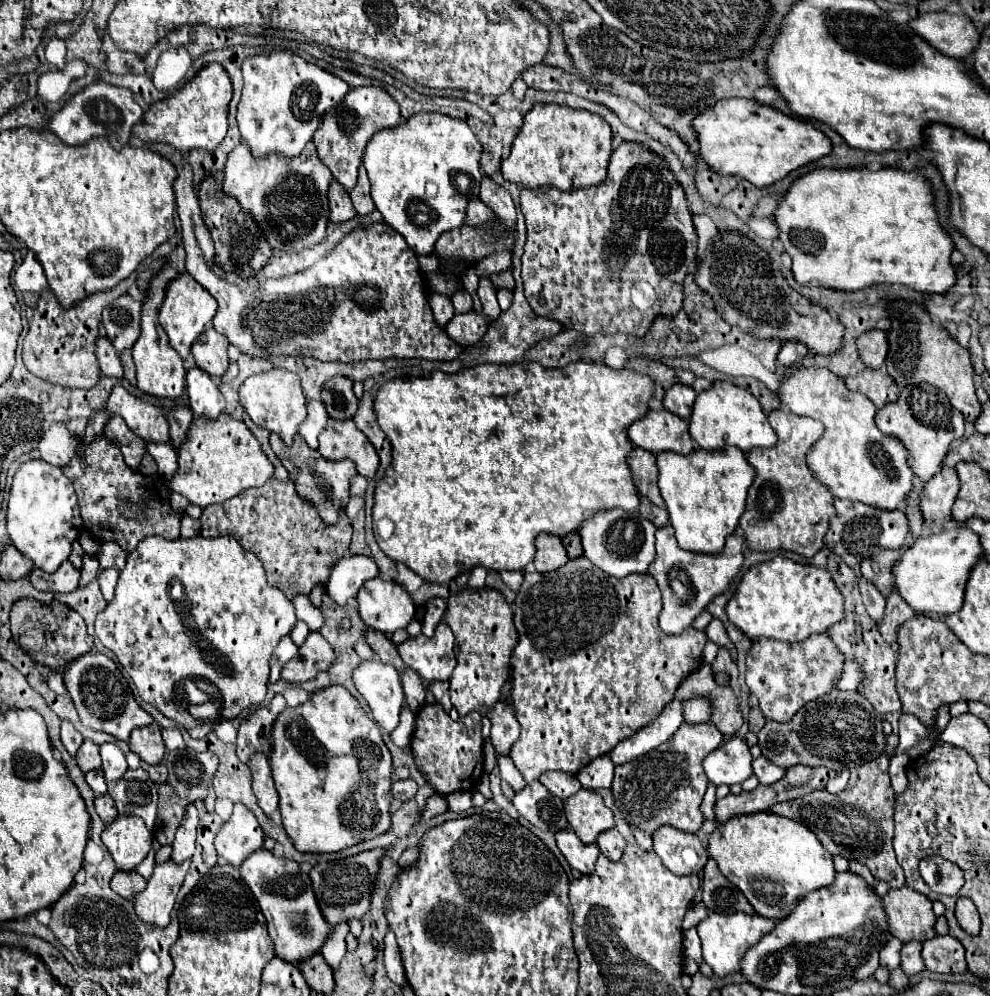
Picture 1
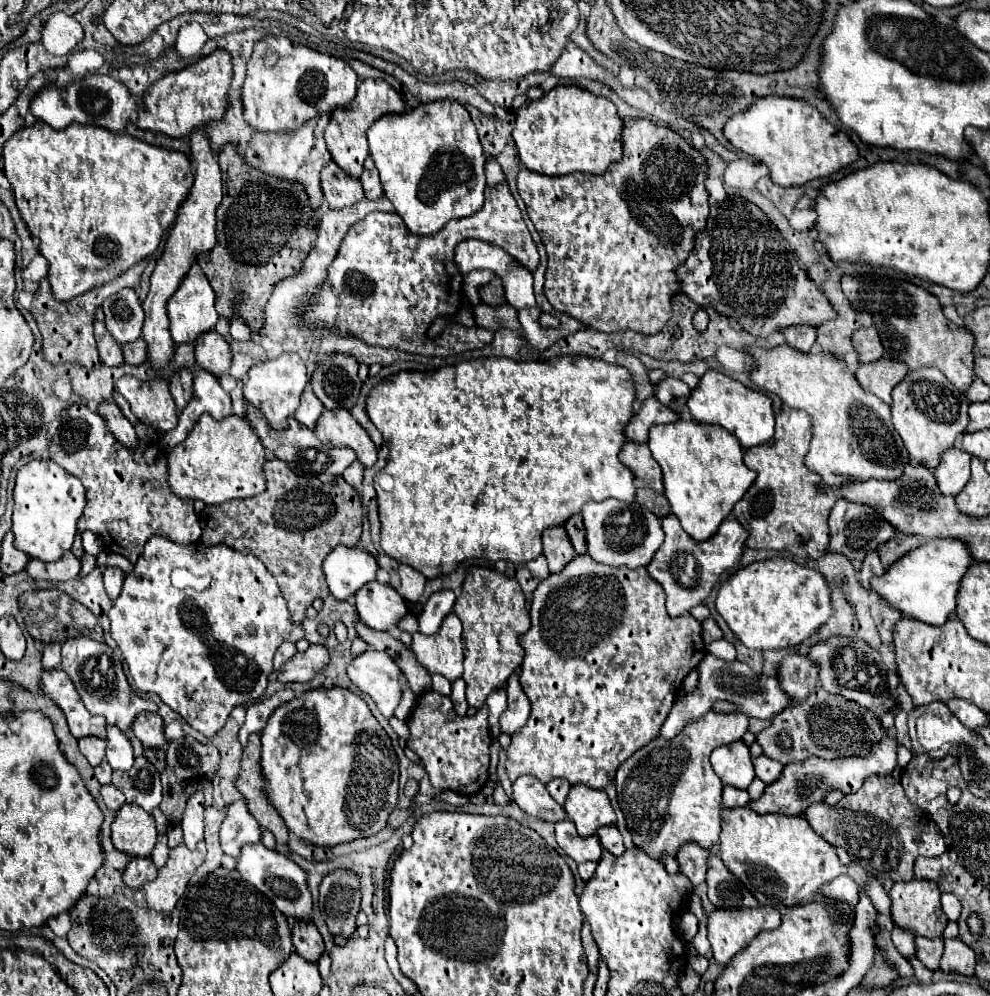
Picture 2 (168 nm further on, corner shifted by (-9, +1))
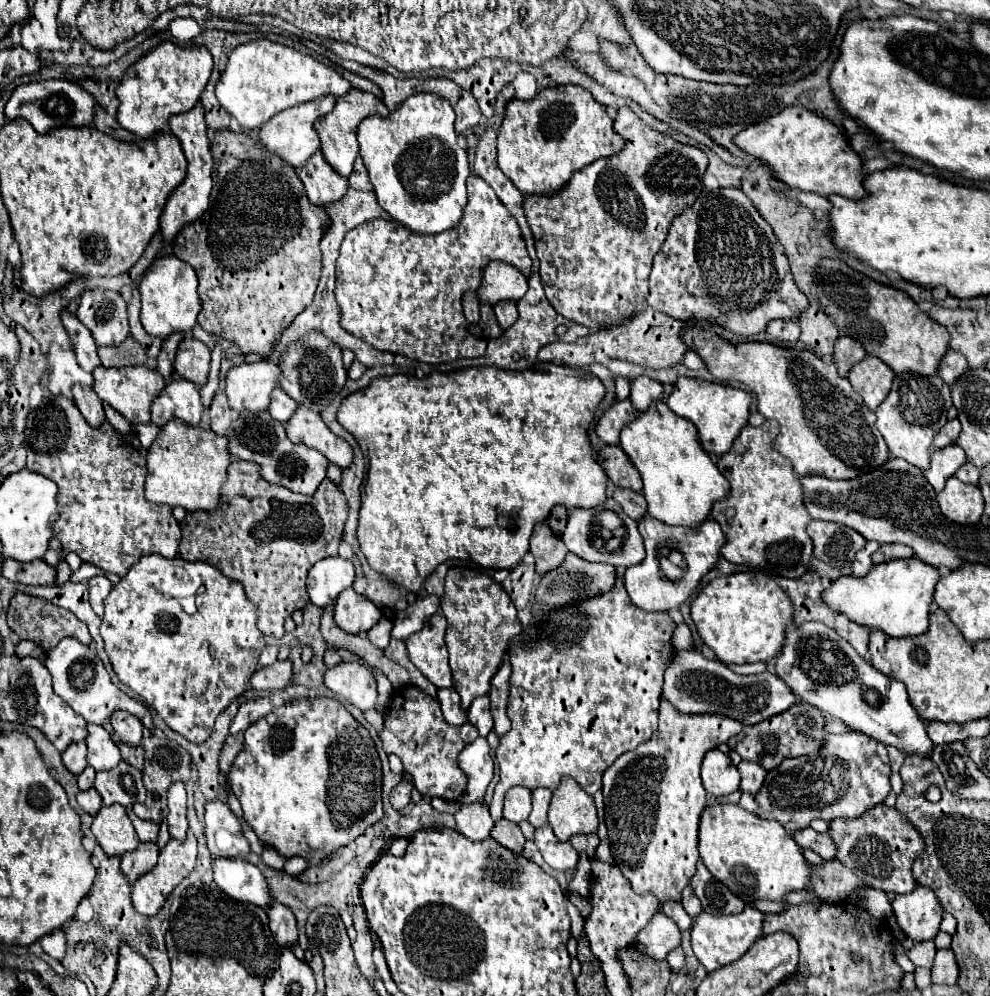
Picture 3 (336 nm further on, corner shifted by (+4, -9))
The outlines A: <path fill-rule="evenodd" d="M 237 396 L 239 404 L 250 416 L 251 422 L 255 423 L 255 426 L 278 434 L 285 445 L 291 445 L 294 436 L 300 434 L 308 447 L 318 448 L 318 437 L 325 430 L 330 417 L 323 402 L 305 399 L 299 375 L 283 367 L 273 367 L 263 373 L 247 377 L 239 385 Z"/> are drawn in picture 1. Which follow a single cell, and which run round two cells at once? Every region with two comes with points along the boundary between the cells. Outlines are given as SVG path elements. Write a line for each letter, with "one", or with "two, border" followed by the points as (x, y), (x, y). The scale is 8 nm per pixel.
A: two, border (307, 400), (305, 402), (305, 416), (297, 427), (298, 433)

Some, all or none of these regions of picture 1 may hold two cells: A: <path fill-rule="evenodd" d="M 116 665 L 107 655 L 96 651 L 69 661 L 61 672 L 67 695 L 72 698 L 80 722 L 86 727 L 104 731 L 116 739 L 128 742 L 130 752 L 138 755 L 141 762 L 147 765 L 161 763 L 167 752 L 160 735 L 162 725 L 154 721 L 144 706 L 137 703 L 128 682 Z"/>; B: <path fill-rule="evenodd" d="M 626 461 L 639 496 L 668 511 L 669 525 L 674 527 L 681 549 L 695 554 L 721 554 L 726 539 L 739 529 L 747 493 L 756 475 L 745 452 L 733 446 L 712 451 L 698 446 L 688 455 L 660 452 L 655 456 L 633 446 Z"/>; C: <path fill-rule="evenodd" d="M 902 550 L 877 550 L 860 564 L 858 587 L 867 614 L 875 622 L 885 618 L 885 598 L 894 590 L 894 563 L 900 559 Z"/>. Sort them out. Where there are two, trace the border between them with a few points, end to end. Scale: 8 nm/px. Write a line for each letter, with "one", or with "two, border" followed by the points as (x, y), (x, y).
A: two, border (154, 721), (136, 727), (130, 733), (128, 741)
B: two, border (655, 456), (655, 465), (658, 471), (656, 484), (665, 506)
C: two, border (858, 574), (867, 578), (885, 597)

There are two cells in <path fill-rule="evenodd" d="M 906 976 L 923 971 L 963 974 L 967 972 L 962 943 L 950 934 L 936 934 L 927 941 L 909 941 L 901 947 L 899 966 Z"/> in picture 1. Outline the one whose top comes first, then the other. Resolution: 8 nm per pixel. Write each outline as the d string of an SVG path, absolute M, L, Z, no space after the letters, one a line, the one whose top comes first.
M936 934L933 939L924 941L921 954L925 971L939 974L967 972L964 946L950 934Z
M909 941L901 947L900 968L906 976L916 975L925 971L921 951L923 942Z

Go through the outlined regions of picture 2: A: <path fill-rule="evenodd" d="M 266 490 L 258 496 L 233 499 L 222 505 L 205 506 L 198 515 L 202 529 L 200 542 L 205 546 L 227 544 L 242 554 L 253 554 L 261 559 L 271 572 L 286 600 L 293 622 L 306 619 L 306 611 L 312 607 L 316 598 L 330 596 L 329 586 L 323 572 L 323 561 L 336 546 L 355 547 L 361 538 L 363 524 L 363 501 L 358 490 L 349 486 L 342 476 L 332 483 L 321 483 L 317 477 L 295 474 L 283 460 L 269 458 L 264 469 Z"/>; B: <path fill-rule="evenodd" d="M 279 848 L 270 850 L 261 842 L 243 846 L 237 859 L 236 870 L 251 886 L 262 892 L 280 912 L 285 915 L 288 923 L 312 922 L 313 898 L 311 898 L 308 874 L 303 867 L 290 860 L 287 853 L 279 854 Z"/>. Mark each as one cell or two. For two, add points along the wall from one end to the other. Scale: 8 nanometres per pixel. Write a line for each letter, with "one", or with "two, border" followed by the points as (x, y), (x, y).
A: one
B: one

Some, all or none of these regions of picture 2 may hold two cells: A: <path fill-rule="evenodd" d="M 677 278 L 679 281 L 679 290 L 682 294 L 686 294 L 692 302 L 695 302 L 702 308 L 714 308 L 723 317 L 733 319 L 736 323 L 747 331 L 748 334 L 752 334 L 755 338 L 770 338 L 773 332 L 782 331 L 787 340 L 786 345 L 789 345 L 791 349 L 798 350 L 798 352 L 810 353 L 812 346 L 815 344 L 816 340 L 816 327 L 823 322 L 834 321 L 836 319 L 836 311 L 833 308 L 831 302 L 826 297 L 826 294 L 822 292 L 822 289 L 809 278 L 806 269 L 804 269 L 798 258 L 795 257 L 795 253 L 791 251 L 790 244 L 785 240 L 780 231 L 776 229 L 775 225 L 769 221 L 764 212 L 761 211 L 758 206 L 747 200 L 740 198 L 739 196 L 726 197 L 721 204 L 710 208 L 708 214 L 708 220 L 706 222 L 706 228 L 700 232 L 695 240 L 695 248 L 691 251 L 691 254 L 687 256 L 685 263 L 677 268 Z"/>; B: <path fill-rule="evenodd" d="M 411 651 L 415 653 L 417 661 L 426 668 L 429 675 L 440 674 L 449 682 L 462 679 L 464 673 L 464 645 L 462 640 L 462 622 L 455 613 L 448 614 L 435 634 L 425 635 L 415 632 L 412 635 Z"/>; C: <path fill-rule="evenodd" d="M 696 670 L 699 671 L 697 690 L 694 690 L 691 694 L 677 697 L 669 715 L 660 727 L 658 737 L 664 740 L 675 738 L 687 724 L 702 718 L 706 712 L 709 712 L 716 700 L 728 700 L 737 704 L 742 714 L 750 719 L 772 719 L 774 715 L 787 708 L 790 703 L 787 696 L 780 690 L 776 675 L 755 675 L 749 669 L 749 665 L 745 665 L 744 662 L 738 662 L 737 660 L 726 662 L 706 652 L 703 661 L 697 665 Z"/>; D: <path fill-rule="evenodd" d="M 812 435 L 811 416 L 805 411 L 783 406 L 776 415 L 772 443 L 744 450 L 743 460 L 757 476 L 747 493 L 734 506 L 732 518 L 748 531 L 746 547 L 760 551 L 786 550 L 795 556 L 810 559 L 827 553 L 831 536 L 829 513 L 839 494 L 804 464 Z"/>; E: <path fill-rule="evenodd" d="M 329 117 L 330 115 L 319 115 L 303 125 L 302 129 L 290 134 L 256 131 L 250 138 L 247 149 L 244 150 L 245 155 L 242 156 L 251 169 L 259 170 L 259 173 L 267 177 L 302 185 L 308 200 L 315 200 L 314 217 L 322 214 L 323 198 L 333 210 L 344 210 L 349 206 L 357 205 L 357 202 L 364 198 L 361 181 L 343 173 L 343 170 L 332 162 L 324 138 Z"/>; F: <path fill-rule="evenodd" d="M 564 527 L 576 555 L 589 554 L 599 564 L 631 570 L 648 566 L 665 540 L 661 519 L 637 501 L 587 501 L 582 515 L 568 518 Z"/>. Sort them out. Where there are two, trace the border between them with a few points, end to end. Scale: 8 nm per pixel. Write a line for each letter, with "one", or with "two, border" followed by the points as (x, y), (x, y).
A: two, border (815, 327), (810, 324), (798, 324), (791, 325), (782, 331)
B: one
C: one
D: one
E: two, border (331, 162), (321, 171), (321, 188), (325, 197)
F: two, border (582, 515), (581, 521), (585, 532), (586, 553)

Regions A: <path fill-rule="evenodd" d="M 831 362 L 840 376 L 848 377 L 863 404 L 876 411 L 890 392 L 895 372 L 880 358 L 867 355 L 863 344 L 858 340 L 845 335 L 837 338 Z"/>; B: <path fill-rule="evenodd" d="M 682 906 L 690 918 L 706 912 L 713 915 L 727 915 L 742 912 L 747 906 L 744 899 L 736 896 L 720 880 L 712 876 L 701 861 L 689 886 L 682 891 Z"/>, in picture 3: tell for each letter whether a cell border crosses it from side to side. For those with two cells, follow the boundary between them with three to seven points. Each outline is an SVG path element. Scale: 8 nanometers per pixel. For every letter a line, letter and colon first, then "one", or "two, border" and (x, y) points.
A: two, border (867, 355), (849, 370), (848, 376)
B: two, border (689, 884), (689, 888), (699, 899), (703, 911)

